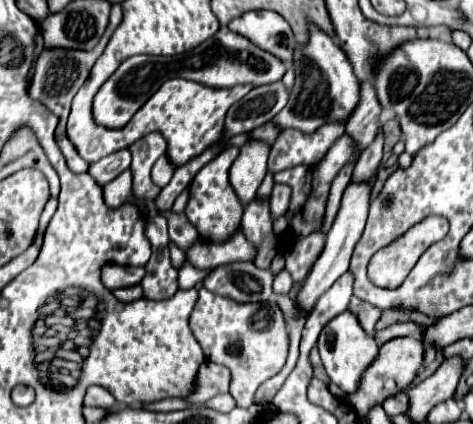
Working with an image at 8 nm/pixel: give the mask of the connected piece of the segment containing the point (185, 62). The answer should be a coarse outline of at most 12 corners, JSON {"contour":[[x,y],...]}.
{"contour":[[224,26],[180,56],[132,56],[94,98],[124,126],[176,76],[234,88],[286,66]]}

